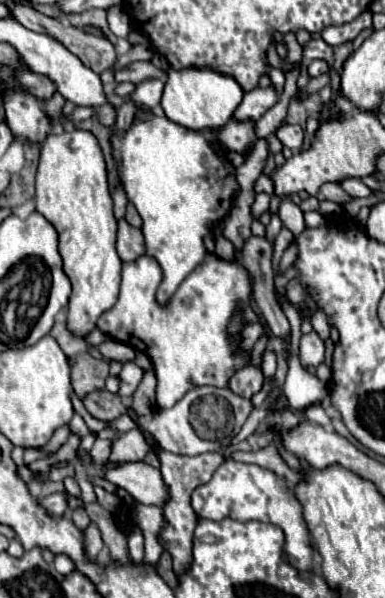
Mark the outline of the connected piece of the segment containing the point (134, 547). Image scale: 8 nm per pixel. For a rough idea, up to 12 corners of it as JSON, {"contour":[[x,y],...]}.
{"contour":[[141,532],[129,536],[129,554],[133,564],[143,560]]}

